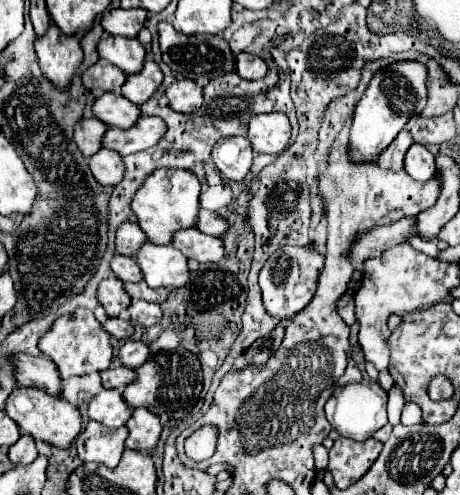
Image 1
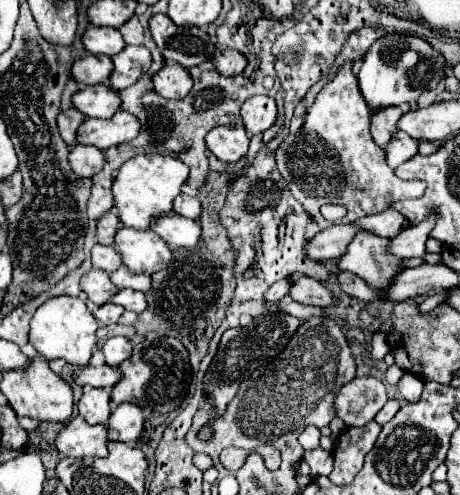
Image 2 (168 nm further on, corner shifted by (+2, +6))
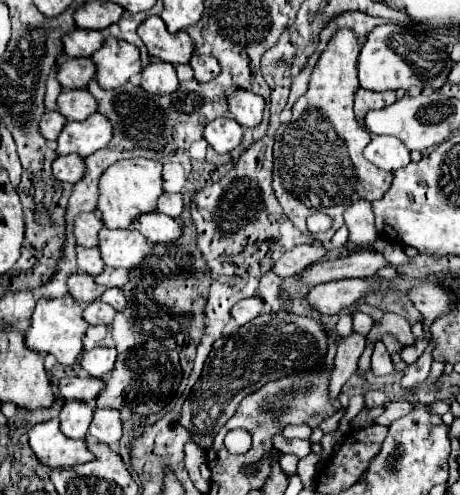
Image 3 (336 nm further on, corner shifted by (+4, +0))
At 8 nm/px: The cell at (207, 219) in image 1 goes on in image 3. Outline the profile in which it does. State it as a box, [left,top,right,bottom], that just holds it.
[158,193,184,219]

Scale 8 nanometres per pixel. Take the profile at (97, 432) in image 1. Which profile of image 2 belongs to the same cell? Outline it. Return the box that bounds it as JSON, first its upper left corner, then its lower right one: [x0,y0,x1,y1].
[54,417,106,457]

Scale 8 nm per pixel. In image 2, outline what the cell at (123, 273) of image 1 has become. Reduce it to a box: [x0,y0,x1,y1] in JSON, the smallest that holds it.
[92,245,122,273]

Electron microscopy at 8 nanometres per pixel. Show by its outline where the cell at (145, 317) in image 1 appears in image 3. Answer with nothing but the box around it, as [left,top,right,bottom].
[100,289,126,311]

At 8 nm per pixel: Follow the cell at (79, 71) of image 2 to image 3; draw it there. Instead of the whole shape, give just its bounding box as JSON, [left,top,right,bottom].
[58,59,96,89]

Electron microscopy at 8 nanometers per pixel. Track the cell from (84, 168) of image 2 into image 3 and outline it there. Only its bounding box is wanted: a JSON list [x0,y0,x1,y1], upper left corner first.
[52,155,84,183]

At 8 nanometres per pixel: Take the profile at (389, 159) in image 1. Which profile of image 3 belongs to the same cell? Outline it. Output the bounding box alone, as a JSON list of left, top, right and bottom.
[354,89,396,127]

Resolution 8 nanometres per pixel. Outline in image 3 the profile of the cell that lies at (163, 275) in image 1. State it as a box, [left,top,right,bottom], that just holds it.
[100,229,152,269]

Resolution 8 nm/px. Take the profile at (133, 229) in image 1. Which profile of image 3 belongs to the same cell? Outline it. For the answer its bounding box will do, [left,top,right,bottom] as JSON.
[74,213,104,247]

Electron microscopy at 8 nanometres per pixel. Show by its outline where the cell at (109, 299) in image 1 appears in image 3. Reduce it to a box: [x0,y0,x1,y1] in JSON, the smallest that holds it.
[68,273,106,303]

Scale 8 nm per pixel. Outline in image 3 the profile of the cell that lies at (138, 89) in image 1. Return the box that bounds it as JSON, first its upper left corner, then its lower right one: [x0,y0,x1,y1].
[92,37,142,89]

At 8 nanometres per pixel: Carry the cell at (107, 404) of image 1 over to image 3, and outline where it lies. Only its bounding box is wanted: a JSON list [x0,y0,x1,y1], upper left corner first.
[60,399,94,439]

